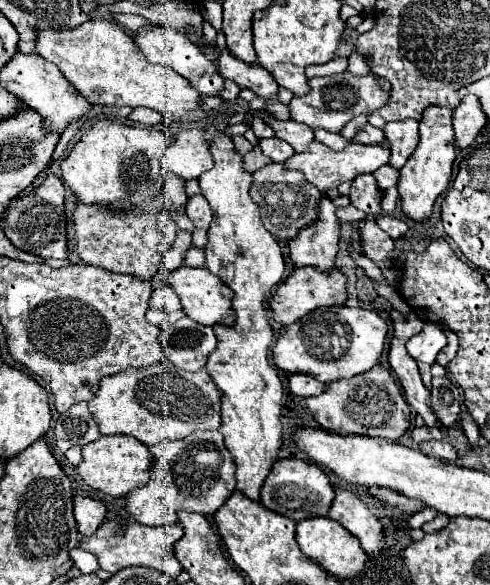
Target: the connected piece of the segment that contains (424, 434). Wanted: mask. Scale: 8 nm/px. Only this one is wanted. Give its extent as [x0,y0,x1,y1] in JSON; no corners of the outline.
[412,426,444,444]

